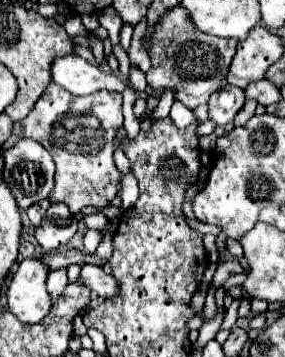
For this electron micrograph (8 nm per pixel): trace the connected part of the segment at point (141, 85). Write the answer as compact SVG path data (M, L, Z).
M130 67L128 83L130 83L130 87L136 89L136 91L144 91L148 85L146 79L144 79L144 73L142 73L140 69L136 69L136 67Z

